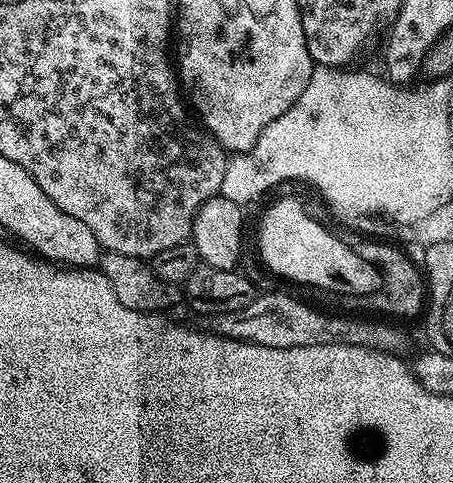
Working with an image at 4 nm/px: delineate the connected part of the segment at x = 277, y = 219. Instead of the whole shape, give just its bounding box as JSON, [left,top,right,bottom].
[257,199,382,297]

